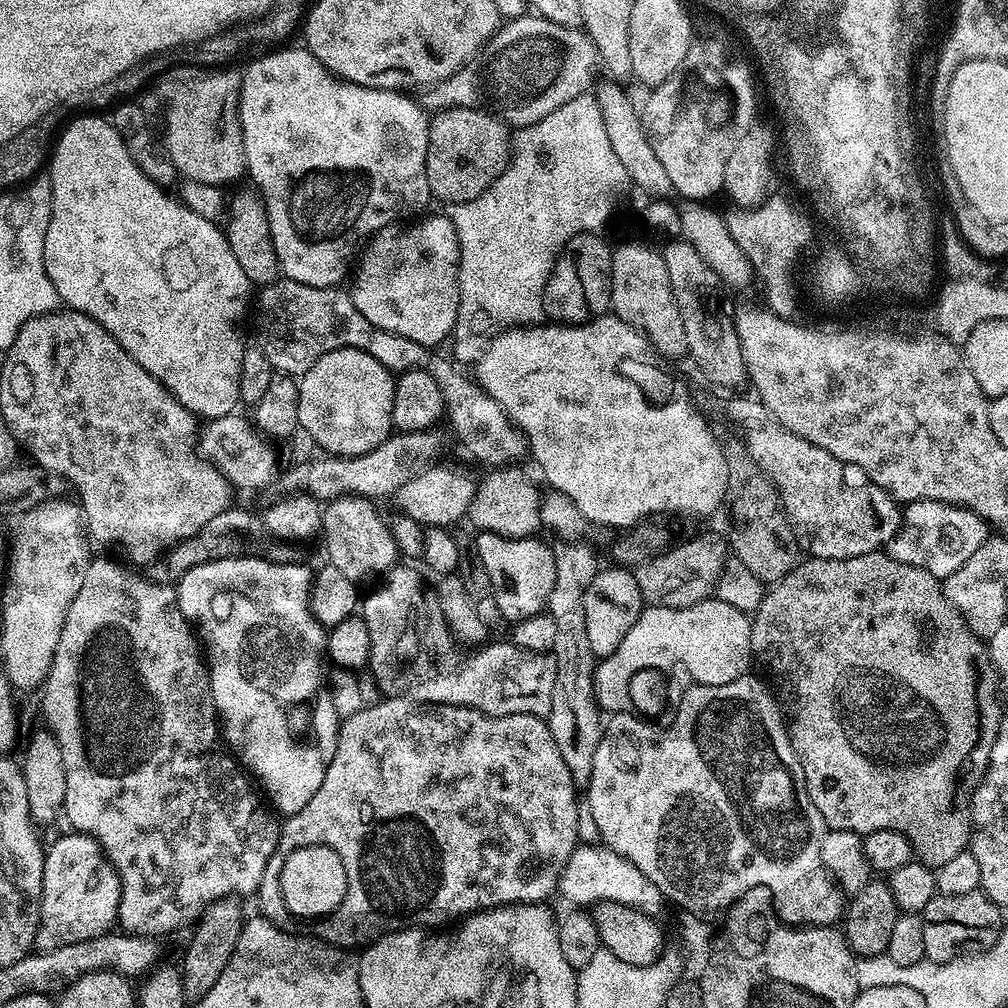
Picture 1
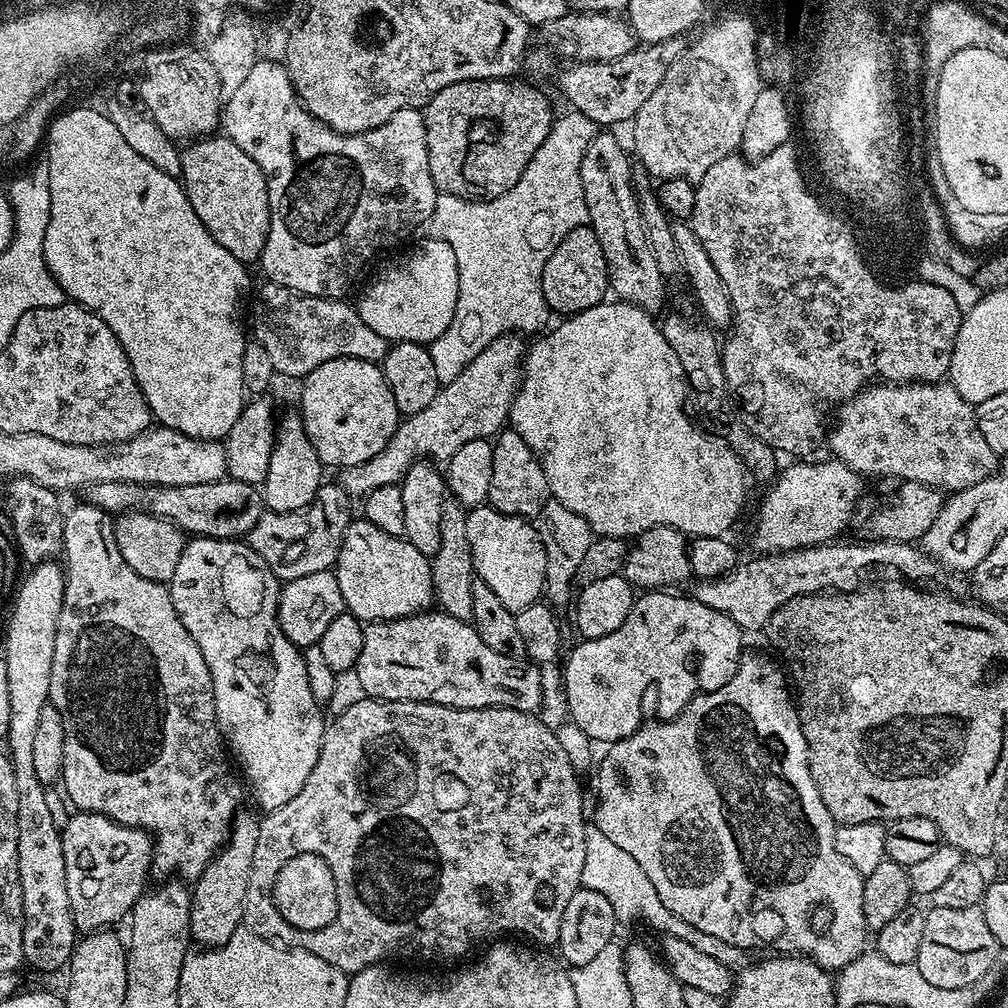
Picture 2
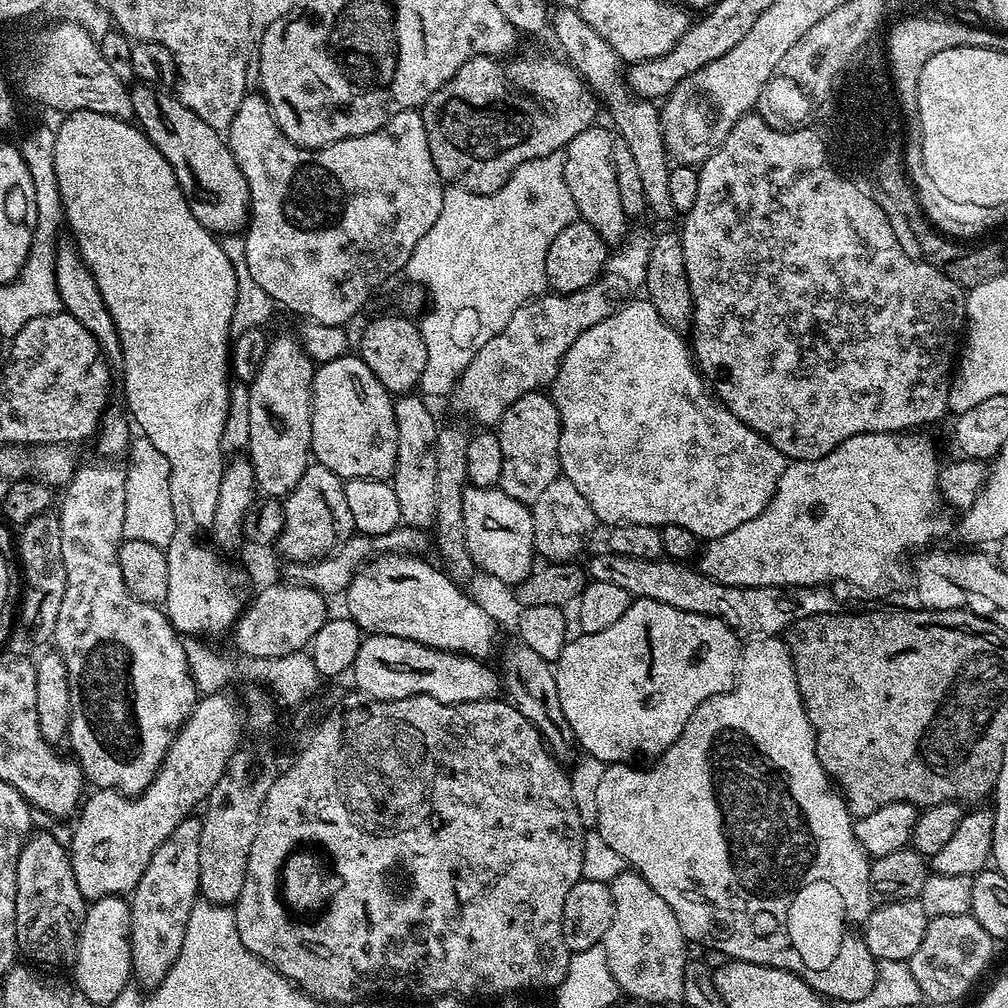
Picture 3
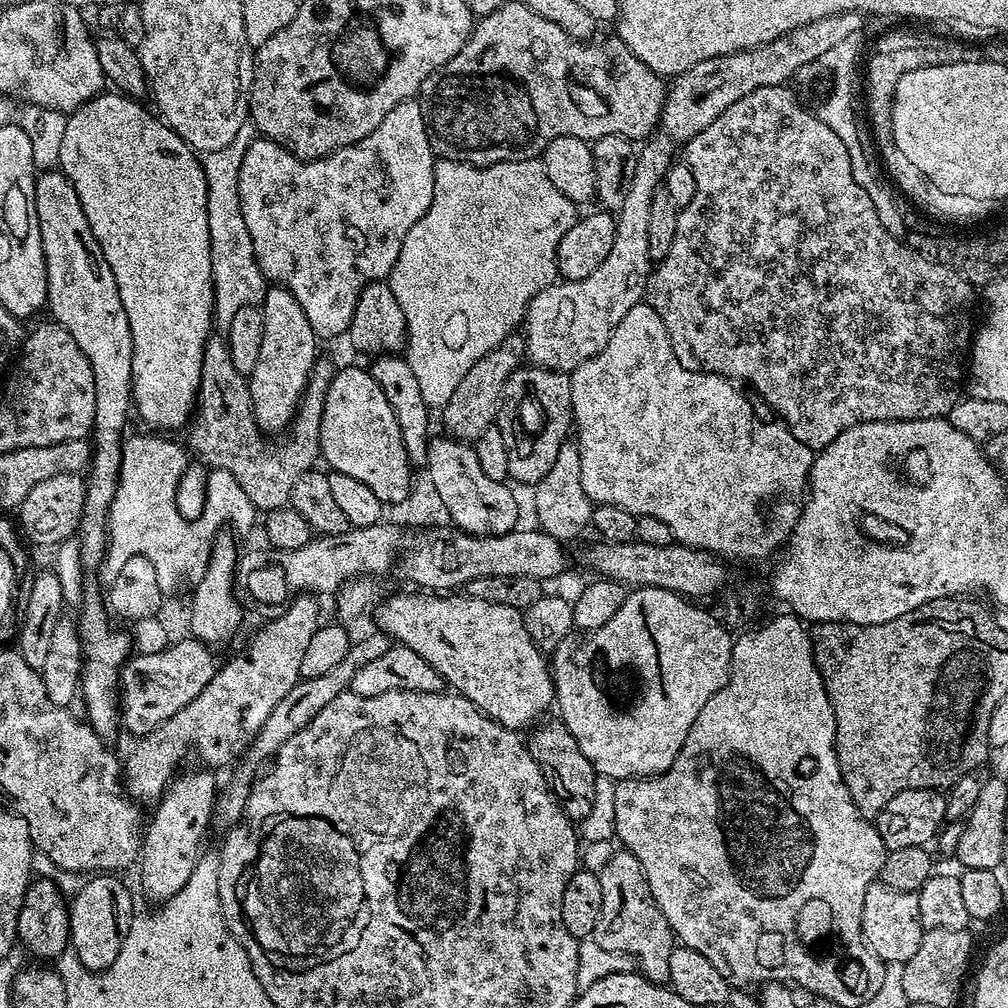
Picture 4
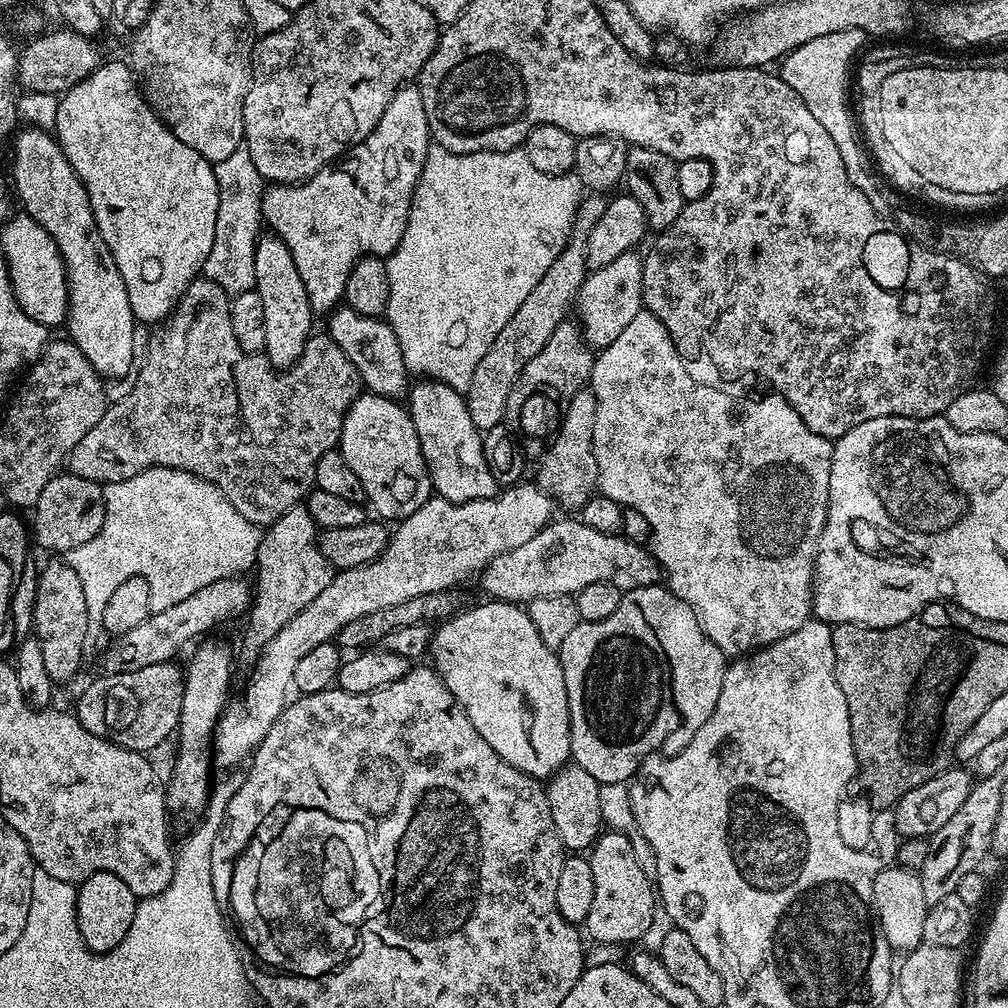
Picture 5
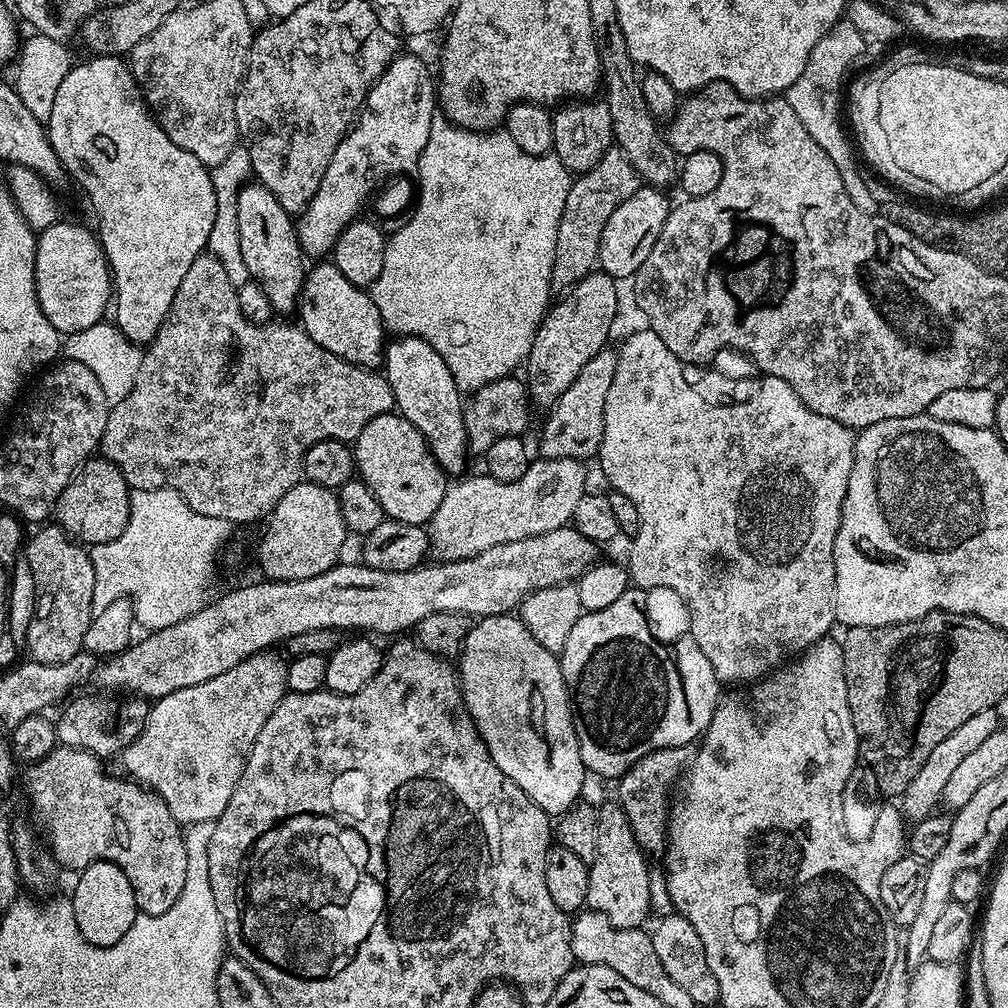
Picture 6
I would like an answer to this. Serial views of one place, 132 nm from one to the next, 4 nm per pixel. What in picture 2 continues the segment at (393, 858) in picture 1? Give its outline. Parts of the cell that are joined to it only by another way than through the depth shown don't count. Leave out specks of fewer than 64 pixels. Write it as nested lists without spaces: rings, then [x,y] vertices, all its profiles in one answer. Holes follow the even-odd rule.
[[[371,698],[357,702],[340,715],[331,717],[330,723],[324,729],[318,762],[314,762],[314,770],[310,770],[310,778],[306,778],[306,786],[302,786],[302,790],[298,790],[298,794],[294,794],[294,798],[290,798],[290,802],[286,802],[286,806],[267,813],[260,820],[258,846],[254,846],[254,864],[258,864],[258,870],[266,872],[264,874],[266,880],[272,880],[272,876],[276,876],[276,864],[280,864],[280,860],[284,860],[284,856],[292,856],[292,852],[324,852],[324,856],[328,856],[328,860],[332,860],[332,868],[336,868],[336,874],[340,874],[342,870],[346,870],[346,872],[354,870],[354,880],[370,878],[376,882],[376,898],[372,902],[378,904],[378,892],[380,892],[380,910],[378,910],[378,914],[362,914],[362,916],[358,916],[358,920],[348,920],[348,918],[344,920],[344,916],[340,916],[340,920],[336,920],[336,924],[332,924],[332,928],[316,929],[312,937],[317,942],[309,943],[309,951],[318,954],[318,958],[330,962],[330,966],[338,966],[338,970],[342,970],[345,974],[351,974],[360,972],[372,964],[384,964],[387,961],[387,956],[397,956],[400,960],[452,960],[455,956],[466,955],[475,944],[480,944],[483,940],[492,942],[503,937],[500,936],[503,932],[521,932],[522,935],[529,936],[529,938],[524,938],[529,941],[537,940],[537,942],[532,942],[540,946],[555,945],[558,938],[558,926],[562,926],[562,910],[566,910],[566,902],[570,902],[570,894],[574,894],[576,889],[581,887],[582,865],[586,862],[586,838],[584,837],[586,821],[584,821],[584,796],[580,793],[580,780],[576,777],[576,768],[572,765],[572,760],[568,757],[563,742],[539,720],[540,718],[539,715],[531,712],[513,708],[451,708],[445,704],[427,704],[421,700],[373,700]]]

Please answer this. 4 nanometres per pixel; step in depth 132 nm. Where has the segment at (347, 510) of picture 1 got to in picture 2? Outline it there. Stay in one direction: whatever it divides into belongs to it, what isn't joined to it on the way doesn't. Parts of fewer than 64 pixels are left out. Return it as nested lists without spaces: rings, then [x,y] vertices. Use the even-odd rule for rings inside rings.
[[[353,519],[349,524],[340,553],[334,565],[344,606],[361,622],[397,620],[431,609],[432,566],[429,557],[422,555],[410,542],[378,530],[369,520]]]

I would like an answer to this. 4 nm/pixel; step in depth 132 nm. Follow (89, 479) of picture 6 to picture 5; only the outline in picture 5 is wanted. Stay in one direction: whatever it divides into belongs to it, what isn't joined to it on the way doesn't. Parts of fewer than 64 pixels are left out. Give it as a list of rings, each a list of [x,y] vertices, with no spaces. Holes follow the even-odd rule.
[[[71,474],[54,475],[50,478],[50,482],[46,482],[42,494],[38,494],[38,502],[31,512],[30,532],[35,543],[37,540],[46,551],[52,552],[48,554],[67,554],[70,550],[82,546],[82,542],[90,542],[90,538],[94,538],[94,534],[98,534],[98,530],[102,530],[102,522],[106,518],[104,485],[94,482],[90,478],[78,478]]]

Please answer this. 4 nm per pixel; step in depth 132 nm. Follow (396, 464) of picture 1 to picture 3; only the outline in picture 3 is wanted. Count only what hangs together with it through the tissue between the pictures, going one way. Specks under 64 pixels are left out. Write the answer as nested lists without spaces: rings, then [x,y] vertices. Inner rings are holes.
[[[633,231],[624,243],[609,255],[600,276],[594,282],[590,282],[590,286],[577,292],[538,296],[534,300],[527,300],[525,304],[518,306],[518,310],[514,310],[514,314],[510,314],[510,322],[506,322],[504,329],[494,334],[494,338],[490,338],[490,342],[486,342],[486,346],[482,346],[482,350],[478,350],[478,354],[470,358],[470,366],[466,366],[466,370],[456,380],[450,400],[456,403],[456,408],[462,415],[477,420],[480,426],[499,425],[504,411],[514,406],[514,402],[518,402],[522,394],[538,392],[551,385],[552,379],[558,374],[566,350],[574,346],[578,334],[590,330],[590,326],[602,322],[602,318],[610,318],[610,314],[629,303],[643,289],[646,262],[650,262],[652,242],[649,233],[635,232]]]

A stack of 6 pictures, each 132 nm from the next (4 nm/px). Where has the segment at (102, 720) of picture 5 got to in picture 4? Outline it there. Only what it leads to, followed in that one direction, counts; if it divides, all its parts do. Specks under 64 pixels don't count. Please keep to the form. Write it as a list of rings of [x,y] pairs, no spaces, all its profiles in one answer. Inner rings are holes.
[[[193,636],[169,645],[154,654],[133,655],[121,668],[121,723],[125,731],[144,738],[185,708],[209,684],[218,667],[211,647]]]

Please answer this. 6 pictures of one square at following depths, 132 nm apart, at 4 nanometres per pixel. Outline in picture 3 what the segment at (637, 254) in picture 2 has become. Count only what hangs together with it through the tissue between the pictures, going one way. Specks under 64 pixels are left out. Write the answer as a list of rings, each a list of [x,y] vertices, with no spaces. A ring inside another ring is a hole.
[[[593,126],[582,130],[568,143],[564,153],[564,177],[570,190],[570,198],[574,198],[579,219],[585,220],[609,246],[619,246],[629,235],[630,218],[626,210],[622,210],[622,198],[618,198],[618,178],[614,174],[612,161],[613,133],[601,126]]]

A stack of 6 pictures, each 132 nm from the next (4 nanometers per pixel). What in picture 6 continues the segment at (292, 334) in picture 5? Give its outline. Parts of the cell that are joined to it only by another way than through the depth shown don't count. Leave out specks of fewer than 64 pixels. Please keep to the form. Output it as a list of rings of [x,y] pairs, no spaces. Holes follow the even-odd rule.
[[[248,182],[237,196],[238,234],[241,235],[243,261],[251,279],[266,290],[273,313],[295,313],[300,289],[304,287],[306,257],[296,237],[293,217],[277,202],[274,194],[259,182]]]

